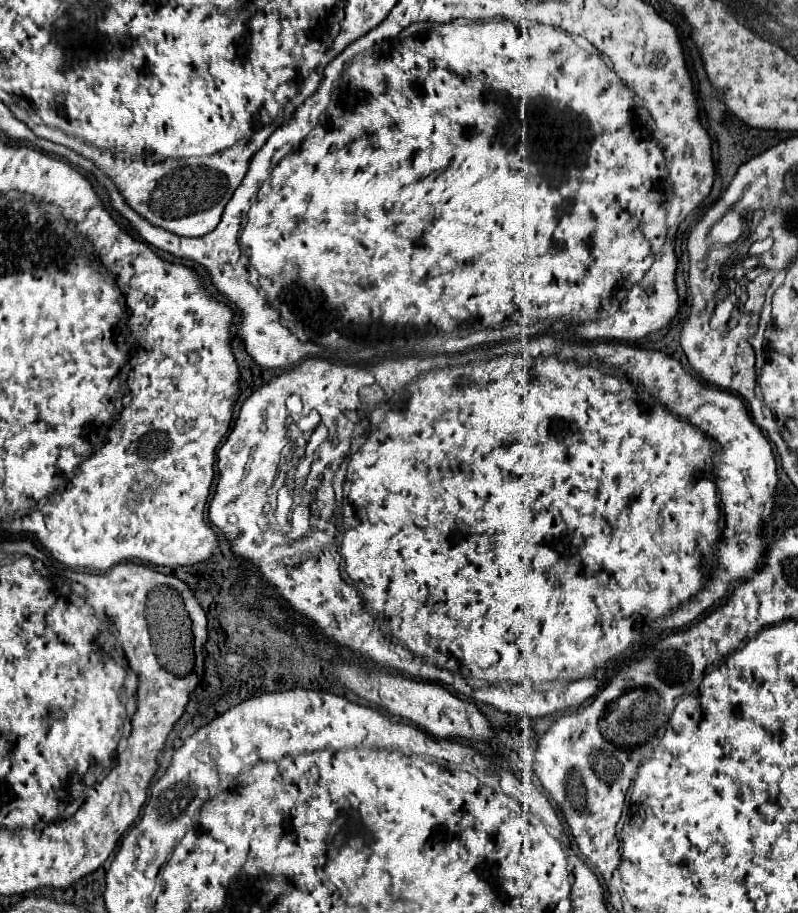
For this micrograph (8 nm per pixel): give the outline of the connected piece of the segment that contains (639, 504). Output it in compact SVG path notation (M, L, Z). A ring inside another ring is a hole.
M556 341L556 347L558 347L558 349L574 349L574 361L580 361L580 363L582 363L582 361L596 361L596 363L600 363L600 365L606 365L606 367L612 367L612 369L622 369L622 371L624 371L624 373L626 373L626 375L628 375L628 377L626 377L626 375L622 375L622 373L614 373L614 371L612 371L612 369L604 369L604 367L600 367L600 365L578 365L578 363L574 363L574 361L568 361L568 359L562 359L562 357L538 357L538 359L530 359L530 357L528 357L528 359L526 359L526 357L522 357L522 355L502 355L502 357L496 357L496 359L490 359L490 361L474 361L474 363L468 363L468 365L458 365L458 367L446 367L446 369L434 369L434 371L428 371L428 373L424 373L424 375L420 375L420 379L418 379L418 381L416 381L416 383L412 383L412 385L410 385L410 387L408 387L408 389L406 389L406 391L404 391L404 393L400 393L400 395L396 395L396 397L394 397L394 399L392 399L392 401L390 401L390 403L388 403L388 407L390 407L390 409L388 409L388 411L386 411L386 417L384 417L384 419L382 419L382 421L380 421L380 423L378 423L378 422L375 422L375 412L374 412L374 413L372 413L372 409L376 409L376 407L380 407L380 405L382 405L382 403L384 403L384 401L388 401L388 399L390 399L390 397L392 397L392 395L394 395L394 393L396 393L396 391L400 391L400 389L402 389L402 387L406 387L406 385L408 385L408 383L406 383L406 381L410 381L410 379L412 379L412 377L410 377L410 375L406 375L406 373L408 373L408 365L412 365L412 363L416 363L416 369L418 369L418 373L420 373L420 371L424 371L424 367L422 367L422 361L420 361L420 359L404 359L404 357L402 357L402 359L384 359L384 361L382 361L382 363L378 363L378 365L370 365L370 369L362 369L362 367L354 367L354 365L338 365L338 363L328 363L328 359L318 359L318 357L312 357L312 359L306 359L306 361L304 361L304 363L300 363L300 365L298 365L298 367L296 367L296 369L292 369L292 371L290 371L290 373L284 373L284 375L280 375L280 377L276 377L276 379L272 379L272 381L270 381L270 383L266 383L266 385L262 385L262 387L260 387L260 389L256 389L256 391L254 391L254 393L252 393L252 395L250 395L250 397L248 397L248 399L246 399L246 401L244 401L244 405L242 405L242 409L240 409L240 415L238 415L238 421L236 421L236 427L234 427L234 429L232 429L232 433L230 433L230 435L228 435L228 439L226 439L226 443L224 443L224 445L222 445L222 447L220 447L220 451L218 451L218 457L220 457L220 463L218 463L218 469L220 469L220 481L218 481L218 487L216 487L216 495L214 495L214 499L212 499L212 503L210 503L210 513L208 513L208 517L210 517L210 521L212 521L212 523L214 523L214 525L216 525L216 527L218 527L218 529L220 529L220 531L222 531L222 533L224 533L224 537L226 537L226 539L228 539L228 541L230 541L230 543L232 543L232 551L234 551L234 553L236 553L236 555L238 555L238 557L242 557L242 559L246 559L246 561L250 561L250 563L252 563L252 565L256 565L256 567L258 567L258 571L260 571L260 575L262 575L262 579L264 579L264 581L268 581L268 583L270 583L270 585L272 585L272 587L276 587L276 595L278 595L278 597L282 597L282 599L284 599L284 601L286 601L286 605L288 605L288 607L290 607L290 609L294 609L294 611L296 611L296 613L300 613L300 615L304 615L304 617L306 617L306 619L310 619L310 623L314 623L314 625L316 625L316 631L318 631L318 633L324 633L324 635L326 635L326 637L328 637L328 639L330 639L330 641L332 641L332 643L336 643L336 645L340 645L340 647L346 647L346 649L350 649L350 651L356 651L356 653L358 653L358 655L360 655L360 657L362 657L362 659L366 659L366 661L374 661L374 665L376 665L376 663L378 663L378 665L380 665L380 667L392 667L392 669L398 669L398 671L402 671L402 673L406 673L406 675L410 675L410 677L420 677L420 679L428 679L428 681L434 681L434 683L442 683L442 685L448 685L448 687L452 687L452 689L454 689L454 691L456 691L456 693L462 693L462 695L468 695L468 697L472 697L472 699L476 699L476 701L482 701L482 703L488 703L488 705L494 705L494 707L496 707L496 709L500 709L500 711L506 711L506 713L516 713L516 715L522 715L522 713L526 713L526 715L530 715L530 717L542 717L542 715L548 715L548 713L556 713L556 711L566 711L566 709L576 709L576 707L578 707L578 705L582 705L582 701L584 701L584 699L586 699L586 697L590 697L590 695L594 695L594 693L596 693L596 691L598 691L598 685L600 685L600 679L596 679L596 683L594 683L594 685L592 685L592 679L584 679L584 681L576 681L576 679L582 679L582 677L590 677L590 675L594 675L594 671L596 671L596 669L598 669L598 667L604 667L604 665L606 665L606 663L608 663L608 661L612 661L612 659L622 659L622 657L624 657L624 655L630 655L630 653L634 653L634 651L638 651L638 649L640 649L640 645L642 645L642 633L638 633L638 631L636 631L636 619L638 619L638 617L642 617L642 619L658 619L658 617L662 617L662 613L670 613L670 609L676 609L676 611L674 611L674 613L670 613L670 615L666 615L666 617L662 617L662 619L660 619L660 621L658 621L658 625L660 625L660 629L666 629L666 631L672 631L672 629L680 629L680 627L686 627L686 625L690 625L690 623L692 623L692 621L696 621L696 619L698 619L698 617L700 617L700 615L702 615L702 613L704 613L704 611L706 611L706 609L710 609L710 607L712 607L712 605L716 605L716 603L718 603L718 601L720 601L720 599L724 599L724 597L726 597L726 593L728 593L728 587L730 587L730 583L732 583L732 581L736 581L736 579L746 579L746 577L750 577L750 575L752 575L752 573L754 573L754 571L756 571L756 569L758 569L758 565L760 565L760 559L762 559L762 553L764 553L764 549L766 549L766 545L764 545L764 535L762 535L762 527L764 527L764 523L766 523L766 519L768 519L768 517L770 517L770 513L772 513L772 507L774 507L774 489L776 489L776 483L778 483L778 475L776 475L776 461L774 461L774 455L772 455L772 447L770 447L770 443L768 443L768 439L766 439L766 437L764 437L764 435L762 435L762 429L758 429L758 427L756 427L756 425L754 425L754 423L752 423L752 419L750 419L750 415L748 415L748 409L746 409L746 405L744 405L744 401L742 401L742 399L740 399L740 397L736 397L736 395L734 395L734 393L728 393L728 391L722 391L722 389L716 389L716 387L710 387L710 385L702 385L702 383L700 383L700 381L696 381L696 379L694 379L694 377L692 377L692 375L690 375L690 373L686 373L686 371L684 371L684 369L682 369L682 365L680 365L680 363L678 363L678 361L676 361L676 359L672 359L672 357L668 357L668 355L664 355L664 353L660 353L660 351L646 351L646 349L638 349L638 347L632 347L632 345L626 345L626 343L614 343L614 341L604 341L604 343L562 343L562 341ZM636 385L644 385L644 387L646 387L646 389L648 389L648 391L650 391L650 393L652 393L652 395L654 395L654 397L656 397L656 399L654 399L654 397L652 397L652 395L650 395L650 393L646 393L646 391L642 391L642 389L638 389L638 387L636 387ZM346 411L364 411L364 413L369 413L369 414L363 414L363 413L360 413L360 414L358 414L358 421L359 421L359 423L360 423L360 426L361 426L361 428L360 428L360 429L358 429L358 425L352 425L352 421L350 421L350 419L346 419L346 415L344 415L344 413L346 413ZM318 425L326 425L326 427L328 427L328 429L330 429L330 441L328 441L328 443L326 443L326 445L324 445L324 447L320 447L320 449L318 449L318 457L320 457L320 459L316 459L316 461L314 461L314 465L312 465L312 471L308 471L308 473L304 473L304 471L300 471L300 469L298 469L298 467L300 467L300 465L302 465L302 461L306 461L306 445L308 445L308 443L310 443L310 437L312 437L312 431L314 431L314 429L316 429L316 427L318 427ZM356 429L358 429L358 430L363 430L363 432L364 432L364 433L363 433L363 434L362 434L362 433L361 433L361 434L360 434L360 435L359 435L359 436L356 436L356 437L354 437L354 433L356 433ZM284 433L286 433L286 442L285 442L285 446L284 446L284 447L283 447L283 449L282 449L282 452L281 452L281 460L280 460L280 462L279 462L279 465L278 465L278 455L280 455L280 453L278 453L278 451L280 451L280 441L284 441ZM270 447L274 447L274 455L272 455L272 459L274 459L274 465L278 465L278 467L277 467L277 468L278 468L278 471L277 471L277 475L276 475L276 478L275 478L275 481L274 481L274 483L273 483L273 485L272 485L272 487L271 487L271 488L269 488L269 490L268 490L268 497L269 497L269 498L268 498L268 502L267 502L267 503L266 503L266 487L268 487L268 485L266 485L266 483L268 483L268 481L270 481L270 479L268 479L268 477L270 477ZM712 455L714 455L714 469L712 469L712 473L714 473L714 481L712 481L712 479L710 479L710 477L708 477L708 475L710 475L710 471L708 471L708 469L710 469L710 457L712 457ZM344 459L345 459L345 460L347 460L347 466L348 466L348 475L346 475L346 483L344 483L344 495L346 495L346 501L344 501L344 515L342 515L342 527L344 527L344 537L342 537L342 560L341 560L341 563L340 563L340 553L338 553L338 551L336 551L336 547L326 547L326 545L334 545L334 541L336 541L336 539L334 539L334 537L336 537L336 521L334 521L334 517L322 517L322 521L318 521L318 529L310 529L310 531L306 531L306 537L304 537L304 539L290 539L290 531L292 531L292 509L294 509L294 507L296 507L296 505L298 505L298 503L306 503L306 504L309 504L309 503L307 503L307 501L306 501L306 500L305 500L305 496L306 496L306 494L307 494L307 493L308 493L308 492L307 492L307 491L306 491L306 490L305 490L305 489L304 489L304 487L305 487L305 484L306 484L306 480L307 480L307 477L308 477L308 475L309 475L309 473L310 473L310 503L312 503L312 497L314 497L314 493L316 493L316 489L318 489L318 487L320 487L320 485L318 485L318 483L332 483L332 477L334 477L334 473L336 473L336 471L338 471L338 467L340 467L340 463L342 463L342 461L344 461L344 462L345 462L345 460L344 460ZM714 483L716 483L716 485L718 485L718 495L720 495L720 503L722 503L722 511L724 511L724 517L726 517L726 529L722 529L722 537L720 537L720 527L718 527L718 525L720 525L720 517L722 517L722 513L720 513L720 505L718 505L718 495L716 495L716 485L714 485ZM714 549L716 549L716 565L714 565L714 569L712 569L712 575L710 575L710 579L708 579L708 581L706 581L706 585L704 585L704 589L702 589L702 583L704 583L704 567L702 567L702 561L704 561L704 559L708 559L708 561L710 561L710 557L712 557L712 553L714 553ZM465 675L472 675L472 677L478 677L478 679L484 679L484 681L510 681L510 683L512 683L512 684L519 684L519 685L510 685L510 683L506 683L506 685L502 685L502 689L474 689L474 687L472 687L472 685L470 685L470 683L468 683L468 681L466 681L466 680L468 680L468 679L467 679L467 678L468 678L468 677L465 677Z

